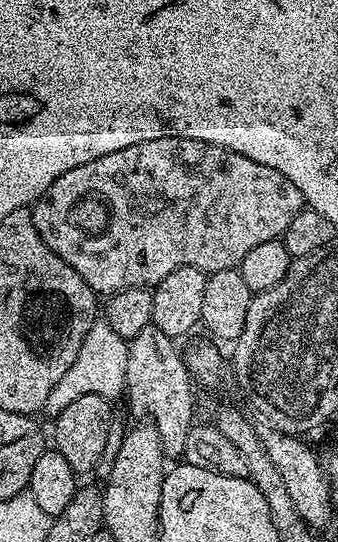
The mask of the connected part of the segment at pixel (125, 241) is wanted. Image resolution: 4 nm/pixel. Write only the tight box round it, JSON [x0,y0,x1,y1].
[30,137,304,297]

